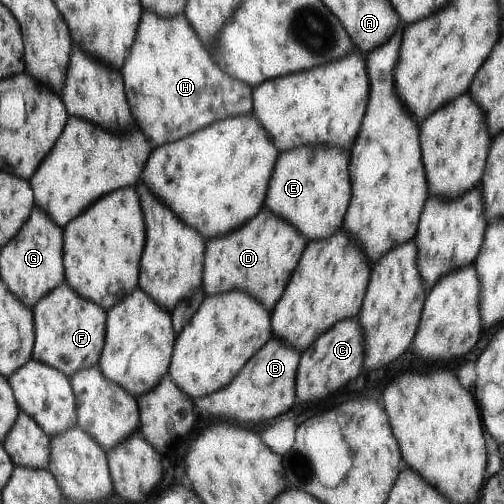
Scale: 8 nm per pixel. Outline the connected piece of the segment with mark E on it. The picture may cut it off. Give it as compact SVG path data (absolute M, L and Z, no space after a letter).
M316 145L314 148L316 150L310 150L308 146L296 148L292 154L282 152L266 196L266 206L290 220L306 238L322 238L338 230L352 198L348 170L350 152L342 150L342 154L338 154L340 148L331 145Z

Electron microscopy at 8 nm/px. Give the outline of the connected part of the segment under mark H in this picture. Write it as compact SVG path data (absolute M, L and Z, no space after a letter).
M144 10L120 73L132 117L153 146L181 140L212 120L252 112L253 90L218 69L183 12L160 17Z

